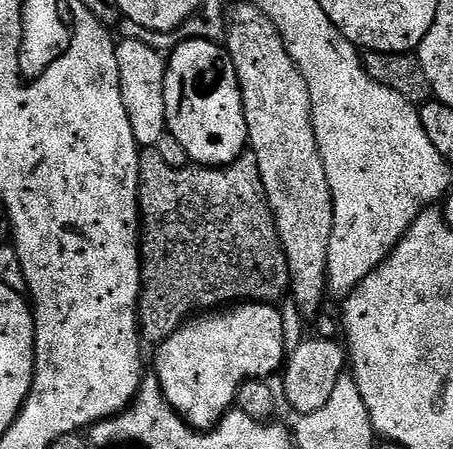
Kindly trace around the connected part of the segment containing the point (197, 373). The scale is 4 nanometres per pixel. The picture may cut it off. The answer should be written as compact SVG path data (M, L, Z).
M236 303L185 321L178 331L174 331L174 335L158 346L155 353L154 375L160 381L165 401L187 425L207 431L215 427L235 406L238 391L245 383L271 378L271 373L276 368L277 372L285 364L283 315L275 304Z

